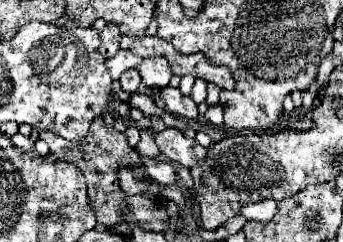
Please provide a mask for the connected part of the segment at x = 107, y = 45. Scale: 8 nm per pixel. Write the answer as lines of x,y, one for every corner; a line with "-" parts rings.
108,23
108,25
100,31
100,37
102,37
102,49
100,49
100,53
102,53
104,59
110,59
110,57
116,55
116,51
120,49
120,43
118,43
118,37
120,37
120,35
122,35
122,33
120,33
118,25
114,25
114,23

